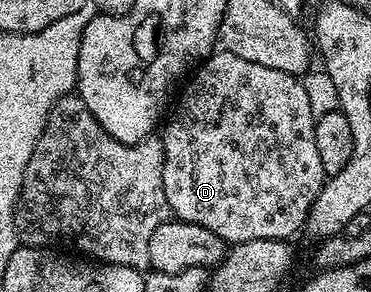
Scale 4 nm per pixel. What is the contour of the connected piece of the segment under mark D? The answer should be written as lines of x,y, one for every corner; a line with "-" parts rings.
217,50
196,65
188,80
189,85
186,86
173,117
170,120
168,117
164,121
165,132
160,133
163,142
163,190
167,194
170,213
176,219
186,220
195,226
203,226
211,230
211,234
219,234
219,238
229,246
255,242
255,238
288,241
289,236
295,235
297,231
300,233
305,227
311,206
315,198
319,198
319,190
327,179
327,173
323,170
323,161
319,159
319,150
315,146
317,122
311,110
311,102
307,99
307,90
303,90
300,79
294,73
271,70
271,66
259,66
259,62
247,62
247,58
239,58
230,52

